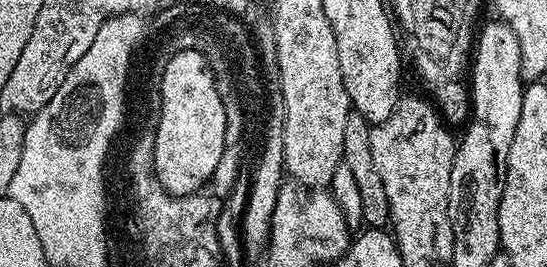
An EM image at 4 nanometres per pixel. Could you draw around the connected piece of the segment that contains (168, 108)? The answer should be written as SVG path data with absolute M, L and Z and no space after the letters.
M182 50L171 56L163 73L161 94L154 172L167 192L193 194L209 181L219 165L219 156L227 153L224 146L227 116L207 56L199 50Z

